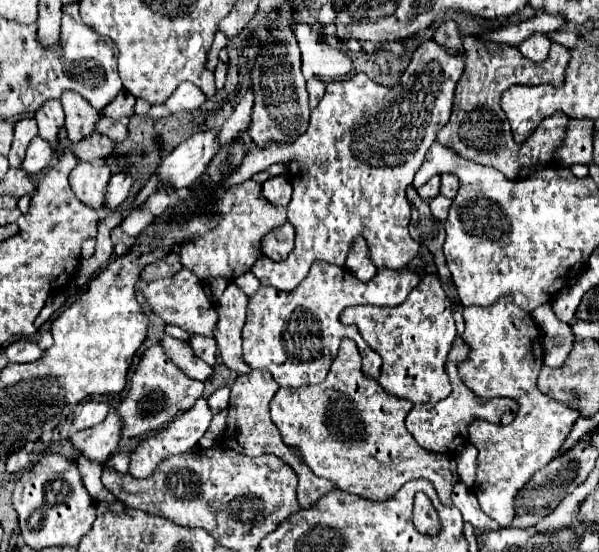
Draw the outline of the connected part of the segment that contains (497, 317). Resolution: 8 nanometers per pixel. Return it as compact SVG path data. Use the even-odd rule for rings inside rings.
M500 299L488 309L466 307L464 321L466 331L462 333L462 339L468 343L470 355L464 363L460 363L462 381L480 401L490 397L512 397L520 405L520 411L510 425L474 421L468 429L468 441L478 449L478 475L474 491L480 507L500 527L510 527L516 493L540 467L548 465L556 457L558 447L564 443L580 415L574 409L560 405L560 401L552 401L552 397L540 393L536 387L536 377L544 365L544 351L540 331L530 313L524 313L510 299Z

